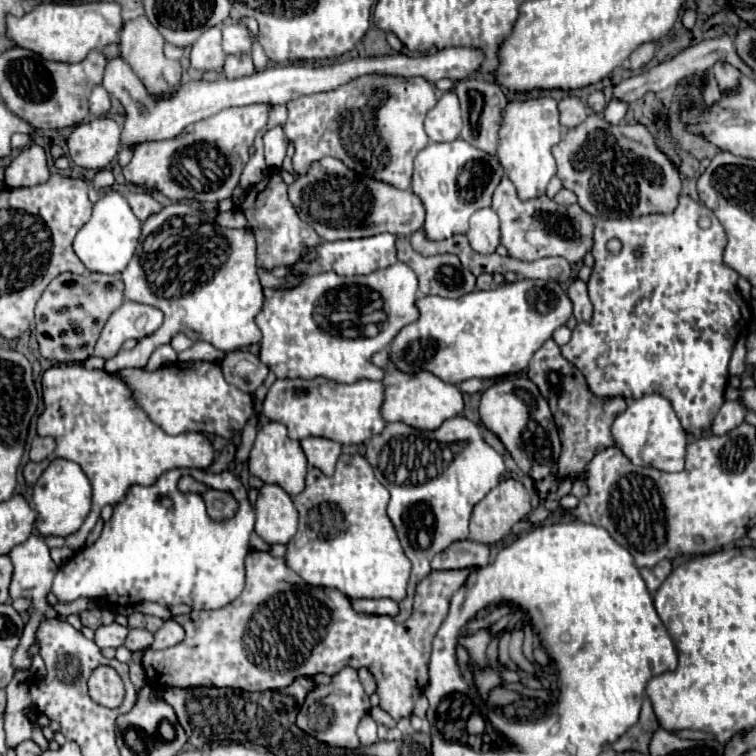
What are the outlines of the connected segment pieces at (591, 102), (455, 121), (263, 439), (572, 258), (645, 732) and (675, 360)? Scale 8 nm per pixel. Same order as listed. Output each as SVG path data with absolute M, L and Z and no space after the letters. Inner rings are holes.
M596 90L596 92L592 92L592 94L588 96L586 104L590 106L590 110L594 110L594 112L600 114L600 112L604 110L604 106L606 106L606 96L604 96L600 90Z
M446 92L438 100L438 104L426 114L424 128L432 142L450 142L460 138L462 116L460 116L460 104L454 92Z
M266 422L254 440L248 468L252 476L258 476L266 484L278 484L282 486L290 496L296 496L304 488L306 478L306 456L300 448L300 442L290 440L286 434L286 426L280 422Z
M502 178L494 192L492 208L500 218L502 246L508 248L508 254L512 258L518 258L522 262L534 262L546 256L562 256L568 262L578 262L592 248L594 222L592 216L578 204L560 206L548 196L522 202L518 200L514 184L508 178Z
M644 696L644 704L642 704L638 724L632 726L612 748L616 752L642 752L642 754L648 754L650 740L652 740L652 736L658 728L660 728L660 724L658 724L656 714L652 710L650 698Z
M680 196L678 208L672 214L648 214L648 216L640 216L640 218L618 218L618 220L598 220L596 222L596 230L594 230L594 268L592 268L592 276L588 280L588 294L590 300L594 304L594 314L588 322L580 322L574 330L572 330L572 338L568 344L564 344L560 348L562 356L566 360L570 360L570 364L574 364L586 378L588 388L600 396L622 396L626 400L638 400L644 394L660 394L664 398L668 398L680 418L682 428L686 430L686 434L692 436L702 436L710 430L714 416L718 414L718 408L724 404L724 390L728 384L728 362L732 356L732 348L734 342L738 338L738 332L742 332L742 328L746 328L750 324L750 306L744 302L744 298L740 296L738 288L736 288L736 280L738 274L724 266L724 248L726 248L726 232L722 228L722 224L718 222L718 218L714 216L714 212L710 208L706 208L702 202L692 200L690 196ZM618 238L622 242L622 250L618 254L610 254L610 250L606 248L608 240Z

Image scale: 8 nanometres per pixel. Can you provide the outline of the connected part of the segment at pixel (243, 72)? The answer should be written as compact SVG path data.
M242 54L242 56L228 56L226 58L226 64L224 64L224 76L230 78L230 80L236 80L236 78L246 78L246 76L252 76L256 70L254 70L254 64L252 64L252 58L248 54Z

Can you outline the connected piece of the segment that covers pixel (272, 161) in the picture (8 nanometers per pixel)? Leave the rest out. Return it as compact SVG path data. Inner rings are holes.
M274 126L264 134L264 154L266 154L266 164L270 168L280 170L282 160L286 156L288 140L284 134L284 126Z

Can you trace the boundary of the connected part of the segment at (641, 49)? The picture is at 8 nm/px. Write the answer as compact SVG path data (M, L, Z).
M646 42L646 44L638 46L638 48L630 54L630 58L628 58L628 62L626 62L624 66L626 66L626 68L630 68L630 70L642 68L644 64L648 64L648 62L654 58L654 52L656 52L654 42Z

